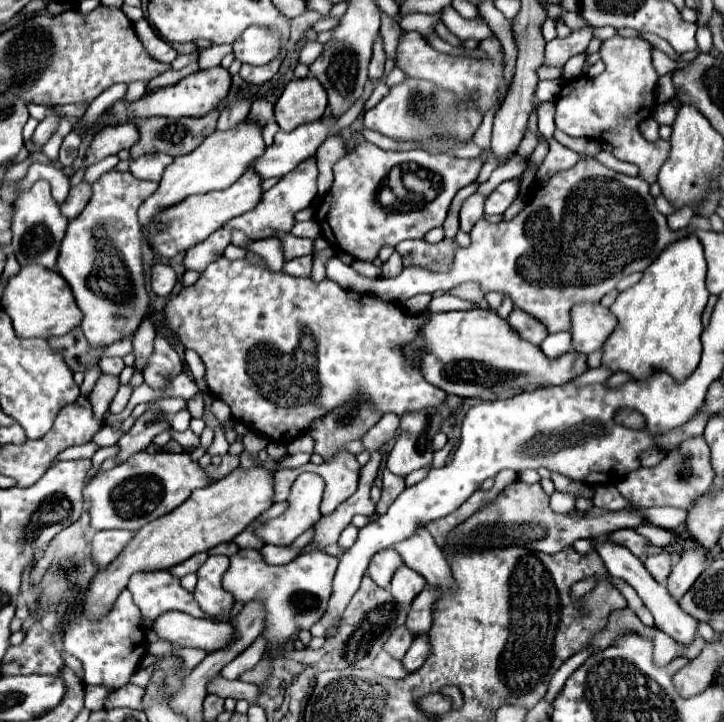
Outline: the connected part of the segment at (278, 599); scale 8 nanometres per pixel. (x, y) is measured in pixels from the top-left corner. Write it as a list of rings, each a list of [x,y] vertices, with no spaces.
[[[240,549],[230,557],[230,569],[224,575],[224,589],[234,595],[236,601],[248,603],[258,599],[266,605],[266,629],[268,649],[294,637],[300,629],[310,629],[326,613],[326,603],[332,593],[332,577],[338,567],[338,557],[324,551],[312,551],[298,555],[292,563],[272,567],[268,565],[260,551]]]

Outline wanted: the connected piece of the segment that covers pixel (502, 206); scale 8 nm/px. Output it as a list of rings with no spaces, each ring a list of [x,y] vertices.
[[[510,179],[510,181],[500,183],[490,193],[484,213],[486,215],[502,215],[512,205],[512,201],[518,197],[518,191],[520,191],[520,179]]]

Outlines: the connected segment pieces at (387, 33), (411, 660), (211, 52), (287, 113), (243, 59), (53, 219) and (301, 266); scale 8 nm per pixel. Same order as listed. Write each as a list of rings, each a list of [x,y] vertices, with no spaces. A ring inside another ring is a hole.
[[[382,13],[382,37],[388,58],[396,61],[400,27],[386,19],[386,13]]]
[[[420,635],[416,637],[416,641],[410,645],[410,649],[406,651],[402,665],[406,667],[406,673],[414,673],[416,669],[422,667],[422,663],[426,661],[430,651],[430,643],[428,643],[428,635]]]
[[[212,45],[210,49],[204,49],[200,55],[200,61],[198,61],[199,69],[204,71],[218,65],[222,61],[222,57],[228,53],[232,53],[230,45]]]
[[[292,79],[284,87],[282,97],[276,103],[274,119],[282,131],[292,131],[302,123],[312,123],[320,119],[326,111],[326,105],[326,89],[322,87],[322,83],[318,83],[318,79]]]
[[[248,27],[232,47],[240,63],[266,65],[280,53],[280,37],[262,27]]]
[[[42,179],[38,183],[34,183],[30,189],[18,191],[12,207],[14,207],[12,249],[14,249],[18,263],[20,265],[38,263],[46,269],[54,269],[56,259],[58,259],[60,241],[64,239],[64,233],[66,233],[66,227],[68,227],[68,219],[62,217],[60,205],[50,195],[50,183]]]
[[[312,255],[296,257],[288,263],[284,263],[282,271],[288,273],[288,275],[294,275],[294,277],[310,277],[310,273],[312,273]]]

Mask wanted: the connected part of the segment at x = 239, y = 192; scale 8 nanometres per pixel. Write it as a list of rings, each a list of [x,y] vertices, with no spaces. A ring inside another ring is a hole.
[[[248,167],[246,173],[232,187],[228,187],[224,191],[210,191],[204,195],[192,195],[186,201],[162,211],[158,221],[150,227],[150,235],[148,235],[150,245],[154,247],[154,251],[158,255],[172,259],[174,255],[188,251],[190,247],[208,239],[208,235],[218,231],[230,219],[254,209],[260,203],[260,199],[262,199],[262,179],[258,179],[258,175],[254,175],[254,171],[250,171],[250,167]]]

